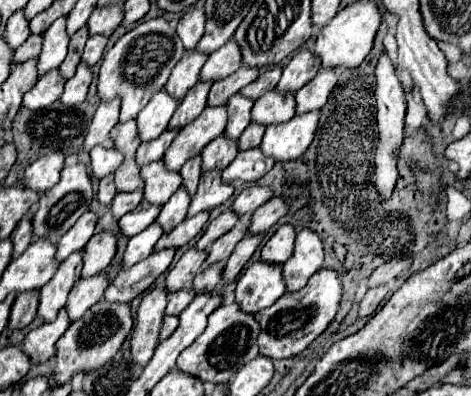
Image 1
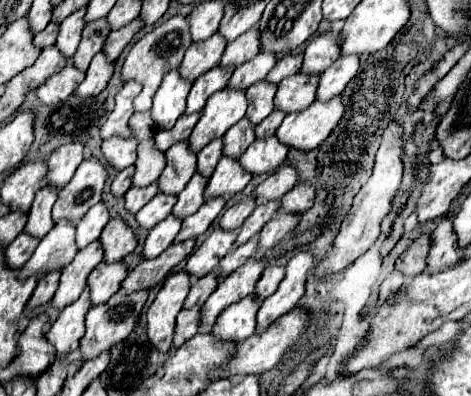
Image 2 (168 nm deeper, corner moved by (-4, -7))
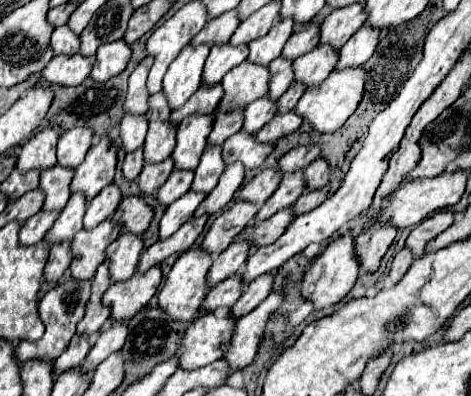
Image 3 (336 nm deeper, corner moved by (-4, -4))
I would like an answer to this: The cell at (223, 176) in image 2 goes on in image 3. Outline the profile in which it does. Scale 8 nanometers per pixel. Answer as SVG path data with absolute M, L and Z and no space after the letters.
M238 131L232 137L228 137L222 145L224 149L224 161L226 163L234 163L234 161L242 161L246 165L246 169L256 169L264 163L264 159L274 151L274 145L260 145L256 141L254 135Z

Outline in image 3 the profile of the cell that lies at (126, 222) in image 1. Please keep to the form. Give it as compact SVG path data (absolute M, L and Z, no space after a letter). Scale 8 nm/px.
M174 169L168 177L168 181L158 191L158 201L162 205L170 205L178 197L182 197L186 191L190 191L192 185L192 173L184 173L182 169Z

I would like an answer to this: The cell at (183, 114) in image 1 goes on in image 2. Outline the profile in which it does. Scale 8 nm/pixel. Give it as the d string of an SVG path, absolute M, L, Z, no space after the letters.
M214 66L212 70L208 70L206 74L202 74L194 84L192 90L188 94L188 106L184 114L192 114L192 112L200 112L204 108L204 104L208 102L208 98L218 92L220 88L226 88L230 76L232 76L234 68L220 68Z

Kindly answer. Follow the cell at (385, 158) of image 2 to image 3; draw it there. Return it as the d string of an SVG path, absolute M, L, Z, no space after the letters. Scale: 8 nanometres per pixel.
M346 235L346 237L340 237L340 239L334 239L326 251L308 265L308 269L304 271L304 279L302 279L302 287L300 287L300 295L314 303L314 309L326 309L326 307L332 307L336 303L340 303L348 291L354 287L356 283L356 277L360 273L360 267L356 263L356 257L354 257L354 237Z

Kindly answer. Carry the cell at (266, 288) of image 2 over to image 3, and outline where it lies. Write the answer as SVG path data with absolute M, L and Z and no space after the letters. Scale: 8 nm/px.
M270 273L256 277L256 279L248 285L246 293L236 301L236 305L230 307L230 315L236 317L236 319L240 319L242 315L246 315L246 313L250 313L252 309L256 309L256 307L270 295L270 291L272 291L272 281L274 281L274 279L272 279Z

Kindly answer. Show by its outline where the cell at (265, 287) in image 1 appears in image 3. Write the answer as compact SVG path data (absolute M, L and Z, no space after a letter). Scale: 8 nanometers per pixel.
M206 313L196 317L188 325L180 349L176 351L178 367L192 371L220 359L226 345L230 343L234 323L236 321L234 317L230 317L230 313Z

